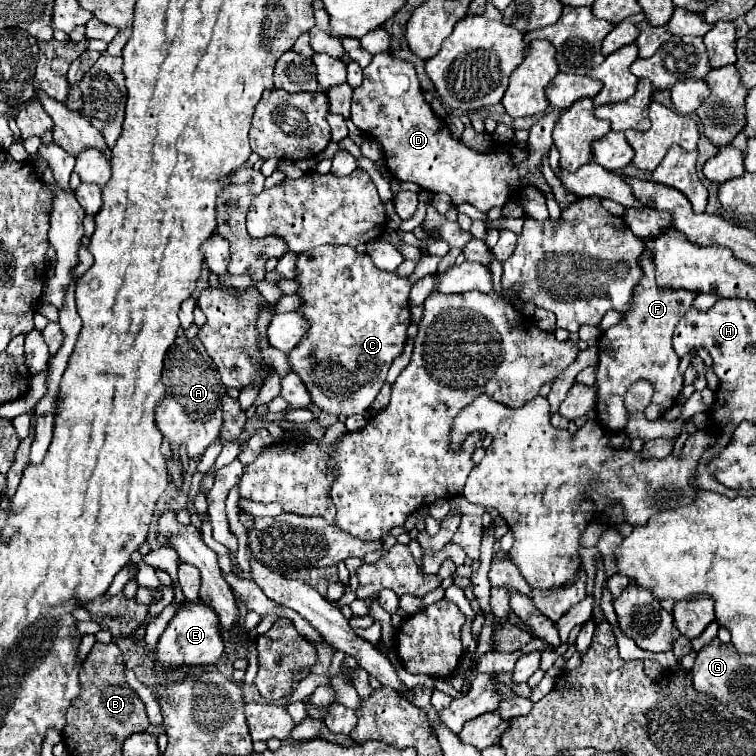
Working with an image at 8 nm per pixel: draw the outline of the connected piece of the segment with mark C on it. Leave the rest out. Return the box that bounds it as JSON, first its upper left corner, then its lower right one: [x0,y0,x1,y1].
[287,245,411,415]

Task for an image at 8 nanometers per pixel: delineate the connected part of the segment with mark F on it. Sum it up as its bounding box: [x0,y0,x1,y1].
[597,251,695,433]

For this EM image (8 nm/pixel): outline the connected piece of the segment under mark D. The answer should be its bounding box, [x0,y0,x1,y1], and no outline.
[351,53,559,213]

